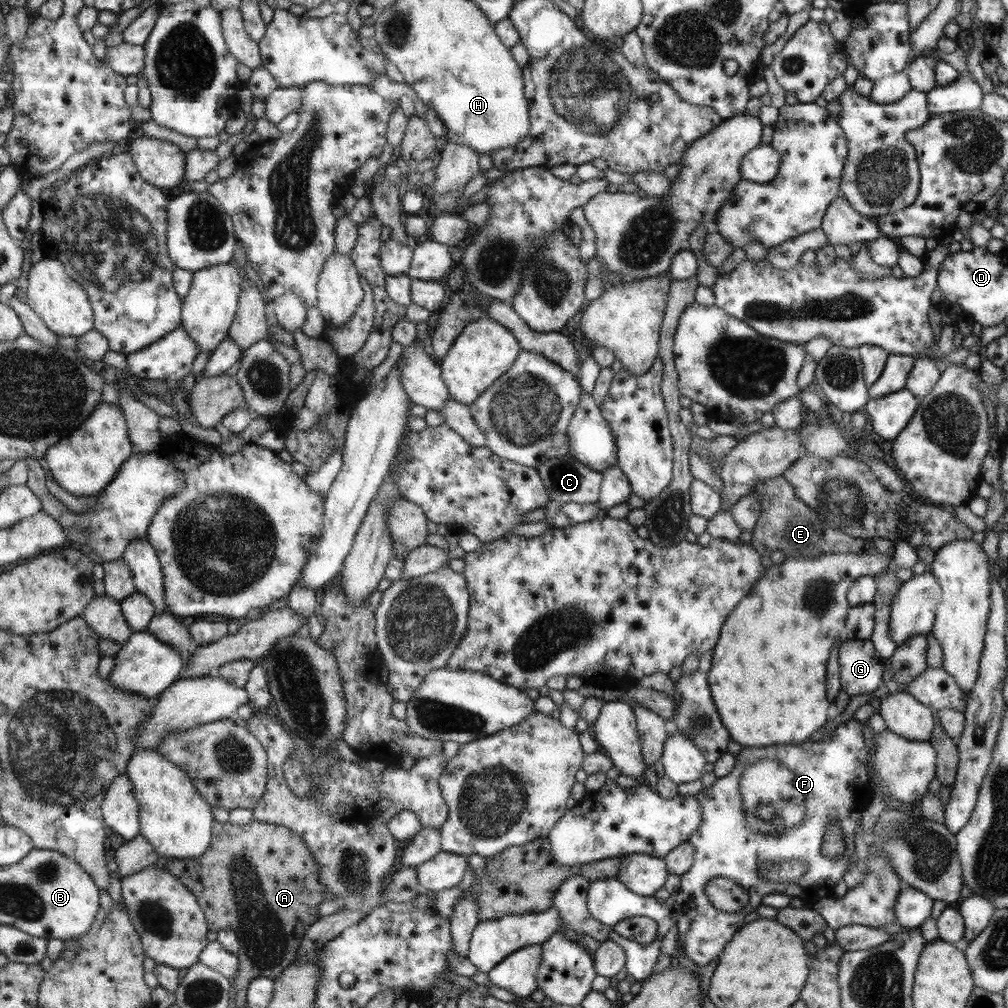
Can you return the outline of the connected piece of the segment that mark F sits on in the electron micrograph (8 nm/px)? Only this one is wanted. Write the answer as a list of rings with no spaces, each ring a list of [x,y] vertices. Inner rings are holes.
[[[850,719],[835,728],[825,741],[811,740],[794,745],[775,745],[751,748],[751,758],[758,760],[751,764],[749,750],[741,747],[734,756],[734,767],[727,776],[716,777],[717,780],[709,788],[704,788],[695,797],[702,810],[702,823],[687,840],[694,848],[694,861],[687,873],[680,876],[679,888],[668,898],[658,901],[651,896],[639,896],[627,890],[616,877],[592,881],[588,886],[587,909],[588,913],[601,924],[611,928],[619,920],[629,917],[645,917],[656,922],[657,936],[649,944],[633,943],[629,938],[622,938],[615,933],[609,939],[618,944],[626,956],[625,972],[631,981],[644,981],[651,975],[651,970],[659,956],[660,942],[665,933],[675,926],[677,928],[676,944],[685,958],[694,962],[700,968],[713,962],[731,936],[740,930],[747,910],[755,910],[761,906],[761,898],[767,894],[782,893],[789,898],[799,898],[804,906],[815,907],[823,904],[826,899],[832,898],[833,886],[842,878],[849,866],[849,857],[854,853],[853,838],[861,811],[867,800],[875,792],[868,781],[869,774],[864,765],[866,759],[866,744],[863,737],[863,725]],[[829,823],[837,823],[844,840],[844,853],[840,858],[825,858],[821,854],[824,828]],[[798,860],[804,864],[804,871],[798,881],[792,883],[778,883],[764,879],[759,873],[762,864],[778,864],[778,862],[793,862]],[[712,876],[722,876],[736,882],[748,894],[749,902],[739,911],[727,914],[713,908],[704,893],[705,883]]]

